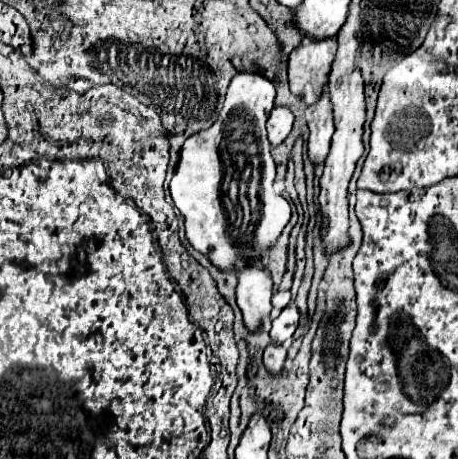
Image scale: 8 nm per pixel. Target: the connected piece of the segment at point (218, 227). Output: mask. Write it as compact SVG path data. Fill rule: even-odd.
M237 73L229 83L217 121L183 143L175 175L169 183L173 203L185 217L189 245L207 255L221 271L239 273L243 269L239 257L245 265L259 261L263 251L271 251L291 219L289 201L273 191L277 165L269 151L271 145L281 145L291 133L293 113L287 107L273 109L273 99L275 89L267 77L259 73Z

